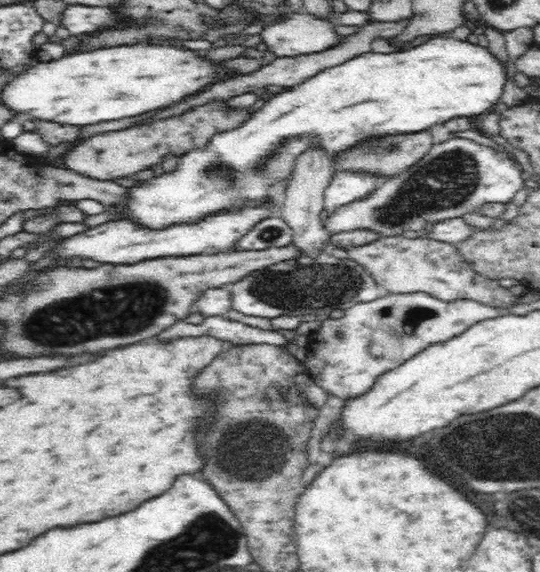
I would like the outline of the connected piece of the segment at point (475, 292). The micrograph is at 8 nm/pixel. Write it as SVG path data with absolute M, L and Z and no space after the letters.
M411 235L381 237L380 240L364 246L339 246L329 241L325 251L340 248L348 254L350 260L366 269L366 272L380 286L382 292L408 294L426 292L439 300L476 300L481 304L510 307L521 296L514 296L508 288L503 288L498 281L482 278L468 265L461 261L460 253L454 245L428 239L412 238Z

